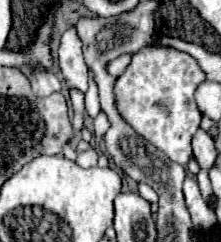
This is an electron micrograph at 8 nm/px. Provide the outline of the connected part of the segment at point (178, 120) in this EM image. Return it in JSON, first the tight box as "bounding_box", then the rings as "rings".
{"bounding_box":[114,46,204,166],"rings":[[[146,46],[132,54],[132,62],[126,72],[118,78],[114,88],[116,104],[126,118],[126,122],[158,150],[162,150],[170,160],[186,166],[192,158],[190,140],[200,128],[202,114],[194,102],[194,90],[204,80],[204,72],[198,68],[196,60],[176,48]]]}

